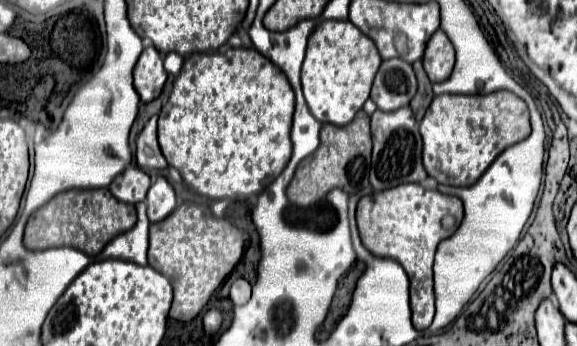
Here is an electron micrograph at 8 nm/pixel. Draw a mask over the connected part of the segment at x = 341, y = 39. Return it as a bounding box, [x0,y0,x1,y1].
[301,20,381,124]

